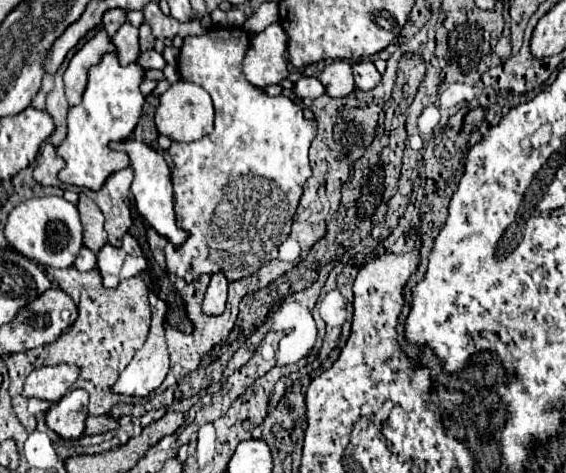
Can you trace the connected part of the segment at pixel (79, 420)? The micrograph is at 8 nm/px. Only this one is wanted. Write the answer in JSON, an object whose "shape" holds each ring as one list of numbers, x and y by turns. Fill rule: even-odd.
{"shape":[[74,389,66,393,60,401,52,403,52,407,44,413,46,427,52,429,58,437,76,441,84,433,86,413,88,411,88,393,84,389]]}

